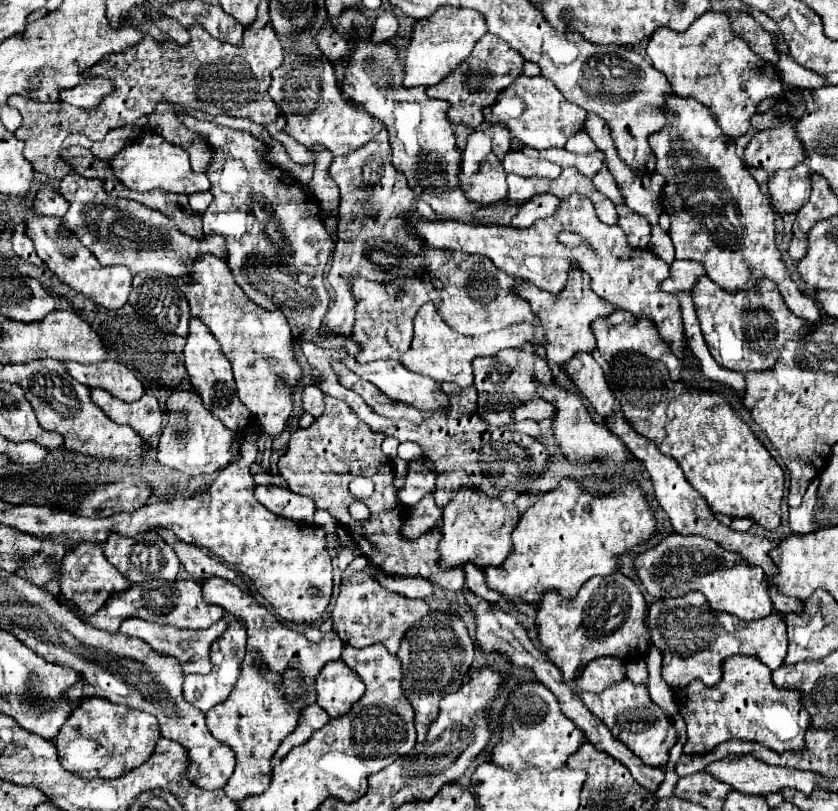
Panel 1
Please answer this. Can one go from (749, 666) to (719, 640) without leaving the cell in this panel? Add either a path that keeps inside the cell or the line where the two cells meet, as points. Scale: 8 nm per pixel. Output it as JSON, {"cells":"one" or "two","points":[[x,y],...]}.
{"cells":"two","points":[[714,688],[714,685],[719,685],[722,682],[725,660],[734,655],[758,657],[772,671]]}

